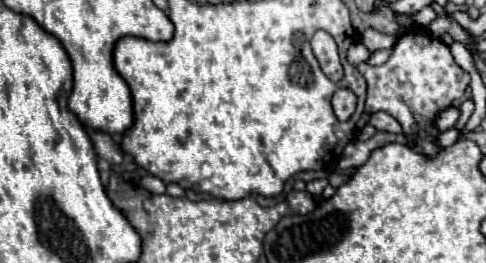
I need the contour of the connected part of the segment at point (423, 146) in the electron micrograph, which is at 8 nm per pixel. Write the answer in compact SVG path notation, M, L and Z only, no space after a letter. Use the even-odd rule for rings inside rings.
M416 27L398 37L398 41L394 43L392 55L388 57L384 65L371 66L364 62L357 69L367 81L364 111L366 113L376 113L376 111L390 113L402 125L402 133L400 135L376 133L372 139L364 143L348 145L344 149L344 159L338 161L338 167L340 169L360 167L370 157L372 149L386 145L390 141L404 143L420 155L436 157L442 151L442 147L438 145L438 137L442 131L436 127L436 117L454 99L462 97L464 89L470 83L470 75L460 65L454 63L448 45L428 35L428 31L424 31L422 27Z

